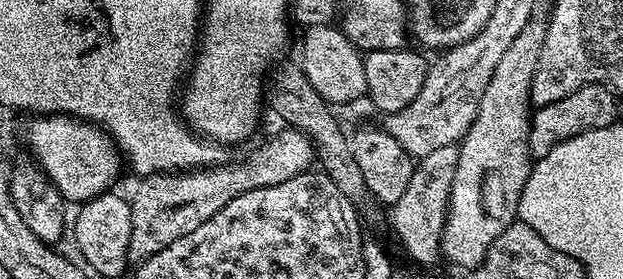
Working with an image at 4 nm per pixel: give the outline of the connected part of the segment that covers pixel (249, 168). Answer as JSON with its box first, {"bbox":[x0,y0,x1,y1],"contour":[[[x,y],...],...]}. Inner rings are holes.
{"bbox":[129,127,315,262],"contour":[[[284,127],[240,163],[218,163],[196,170],[145,174],[129,200],[132,211],[132,234],[129,239],[131,262],[144,262],[170,243],[196,231],[197,227],[212,219],[221,207],[236,199],[236,195],[247,194],[260,187],[275,186],[309,172],[315,159],[311,141],[298,129]]]}

